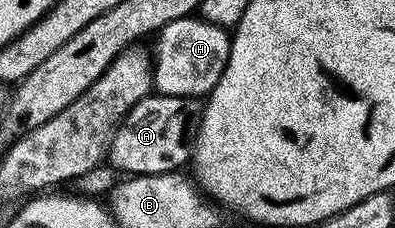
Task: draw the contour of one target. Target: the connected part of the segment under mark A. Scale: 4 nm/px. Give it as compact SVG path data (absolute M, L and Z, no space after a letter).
M144 97L116 126L116 131L108 142L106 161L114 168L121 169L121 174L124 175L174 173L183 170L192 155L190 130L201 112L201 106L187 97Z

